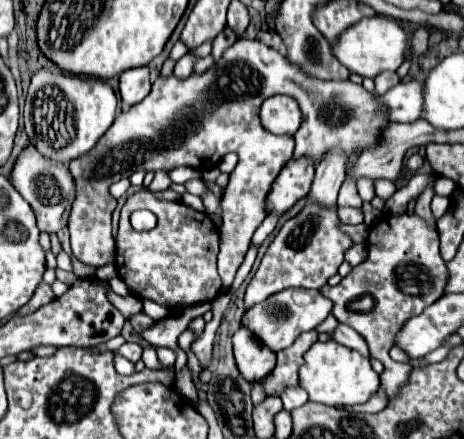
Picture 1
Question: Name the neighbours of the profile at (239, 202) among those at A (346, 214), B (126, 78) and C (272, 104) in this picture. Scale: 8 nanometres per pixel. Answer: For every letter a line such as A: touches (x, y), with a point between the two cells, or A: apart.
A: apart
B: touches (138, 103)
C: touches (271, 131)

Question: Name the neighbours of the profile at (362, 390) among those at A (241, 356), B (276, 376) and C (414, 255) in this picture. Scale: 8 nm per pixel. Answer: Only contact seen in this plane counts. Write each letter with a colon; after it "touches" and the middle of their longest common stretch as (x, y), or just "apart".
A: apart
B: touches (302, 363)
C: touches (379, 382)

